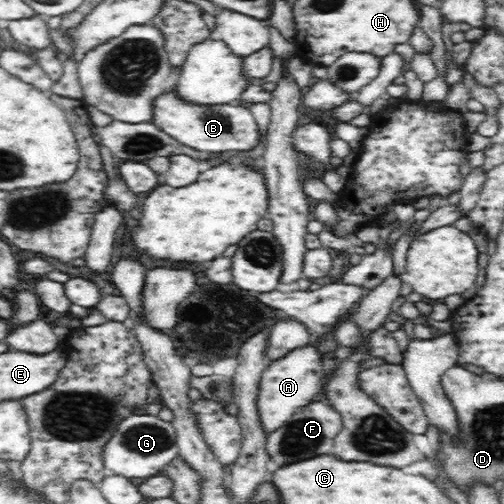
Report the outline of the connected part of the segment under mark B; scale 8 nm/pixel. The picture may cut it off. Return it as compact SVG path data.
M172 90L166 91L155 100L153 123L166 134L182 144L204 153L246 152L262 146L262 134L251 110L233 104L220 104L219 107L193 107L184 104Z

